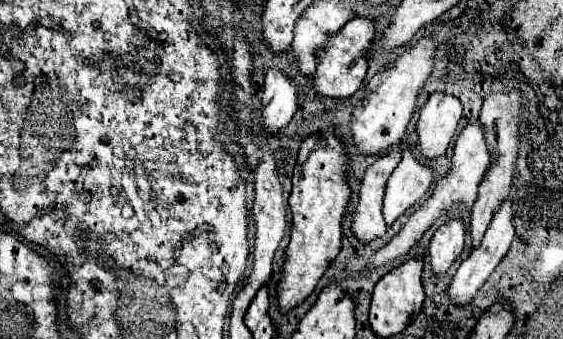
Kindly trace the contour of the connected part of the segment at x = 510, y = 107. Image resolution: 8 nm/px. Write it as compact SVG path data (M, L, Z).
M509 91L507 95L503 93L491 93L489 97L485 97L483 107L479 111L479 123L481 127L485 127L485 143L489 147L491 153L491 165L489 171L485 173L485 179L481 181L479 187L479 197L471 209L471 239L473 239L473 247L479 247L483 233L487 231L493 213L501 207L501 203L507 199L509 195L509 187L513 181L513 171L515 171L515 159L517 159L517 149L519 149L519 139L517 139L517 121L519 121L519 113L521 113L523 105L521 105L521 95L519 91Z

